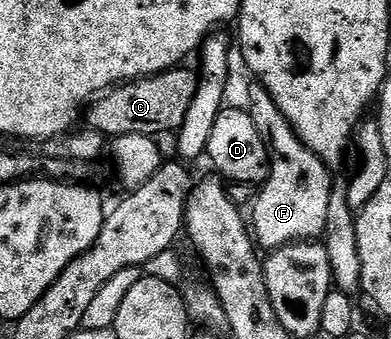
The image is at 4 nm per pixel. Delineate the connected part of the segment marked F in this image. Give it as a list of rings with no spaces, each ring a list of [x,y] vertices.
[[[252,81],[248,87],[246,110],[258,133],[268,144],[270,156],[267,180],[259,188],[255,202],[250,207],[250,227],[255,242],[263,250],[265,247],[265,252],[271,253],[287,243],[319,240],[328,227],[330,197],[334,190],[333,172],[296,136],[290,121],[286,121],[270,93],[258,81]]]

